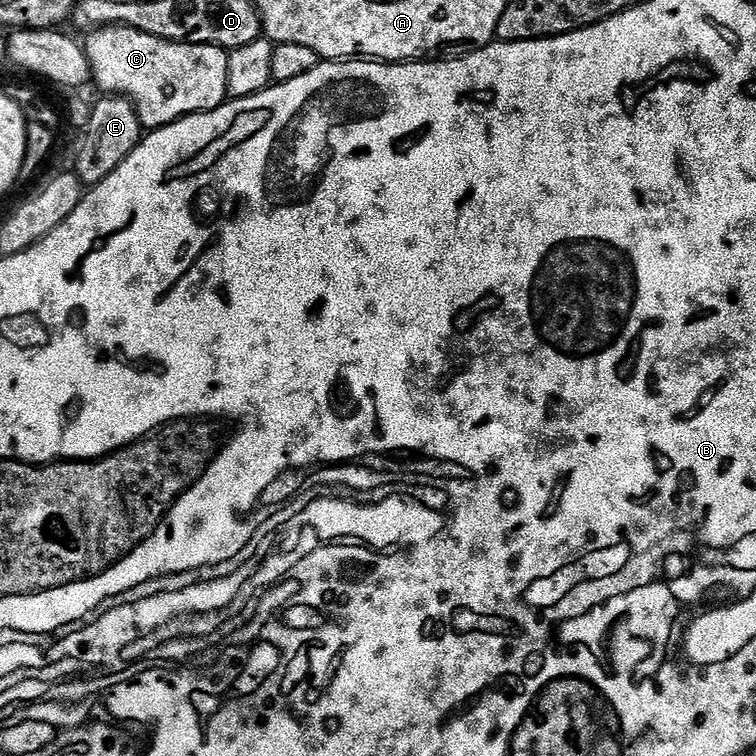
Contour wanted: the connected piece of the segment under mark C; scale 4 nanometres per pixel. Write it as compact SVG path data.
M112 24L109 28L98 28L87 33L88 40L83 41L84 53L88 56L88 61L92 67L92 80L101 89L104 94L115 94L118 96L127 96L132 104L138 110L140 123L145 129L155 130L157 128L165 128L168 124L173 124L176 120L180 120L183 116L192 116L196 112L213 112L217 106L225 103L229 99L228 95L228 52L219 48L216 44L183 44L182 42L170 42L158 38L154 34L146 34L142 30L134 30L127 28L121 24Z

